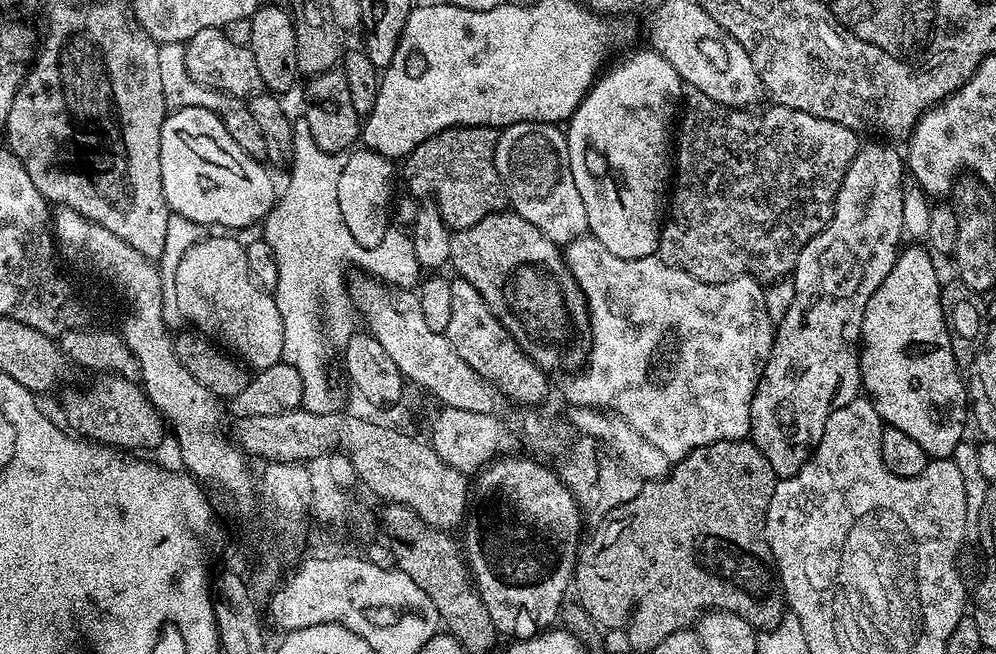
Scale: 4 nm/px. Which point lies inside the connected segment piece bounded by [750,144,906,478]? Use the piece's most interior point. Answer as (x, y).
(814, 367)

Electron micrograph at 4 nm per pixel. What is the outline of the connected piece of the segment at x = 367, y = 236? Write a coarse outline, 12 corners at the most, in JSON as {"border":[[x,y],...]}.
{"border":[[363,146],[344,160],[338,206],[363,248],[390,226],[389,157]]}

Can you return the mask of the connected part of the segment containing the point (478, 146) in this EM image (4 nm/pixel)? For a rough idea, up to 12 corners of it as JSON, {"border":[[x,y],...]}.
{"border":[[447,128],[403,157],[449,229],[505,207],[497,129]]}

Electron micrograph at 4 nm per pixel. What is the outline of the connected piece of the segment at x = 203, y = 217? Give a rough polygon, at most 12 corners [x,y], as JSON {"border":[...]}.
{"border":[[203,107],[165,115],[169,209],[197,226],[257,225],[269,169]]}

